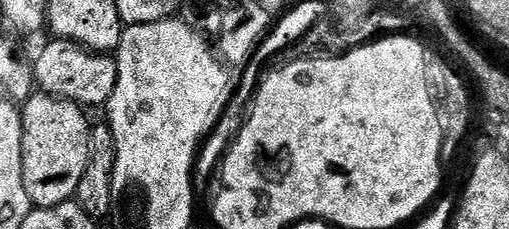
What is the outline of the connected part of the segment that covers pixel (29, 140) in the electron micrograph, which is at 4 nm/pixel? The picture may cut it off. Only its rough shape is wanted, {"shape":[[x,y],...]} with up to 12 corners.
{"shape":[[37,90],[20,105],[33,208],[70,203],[91,120]]}

